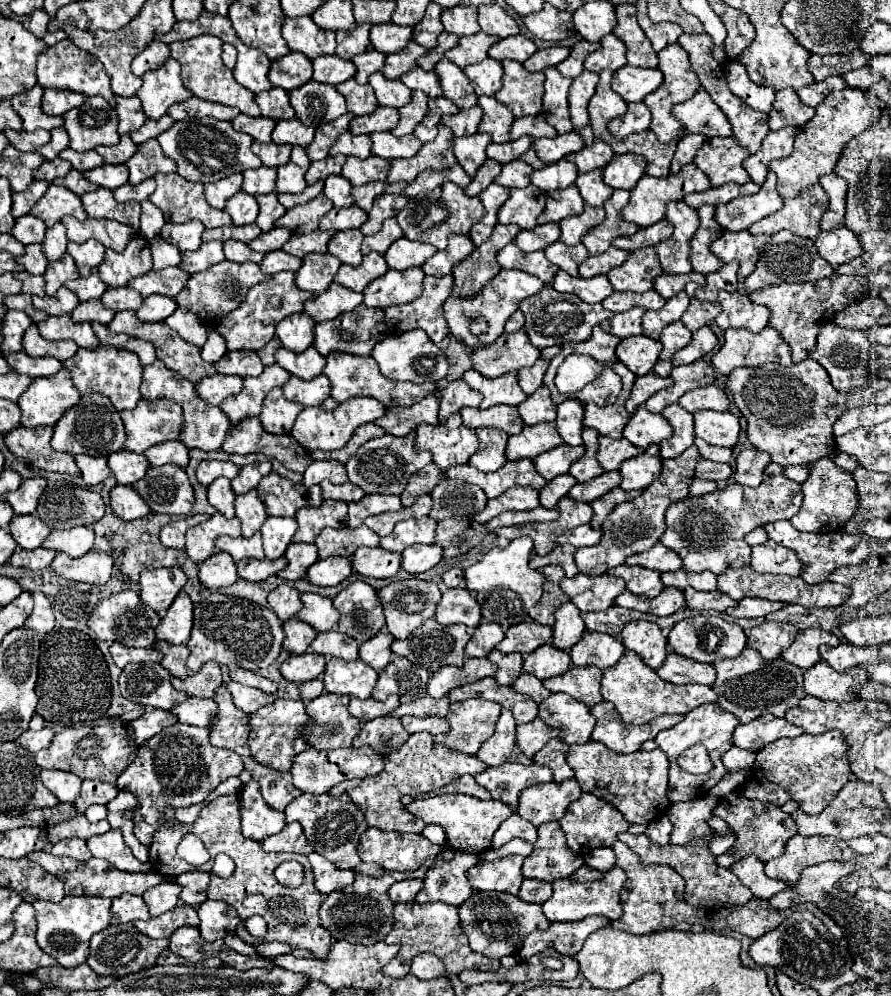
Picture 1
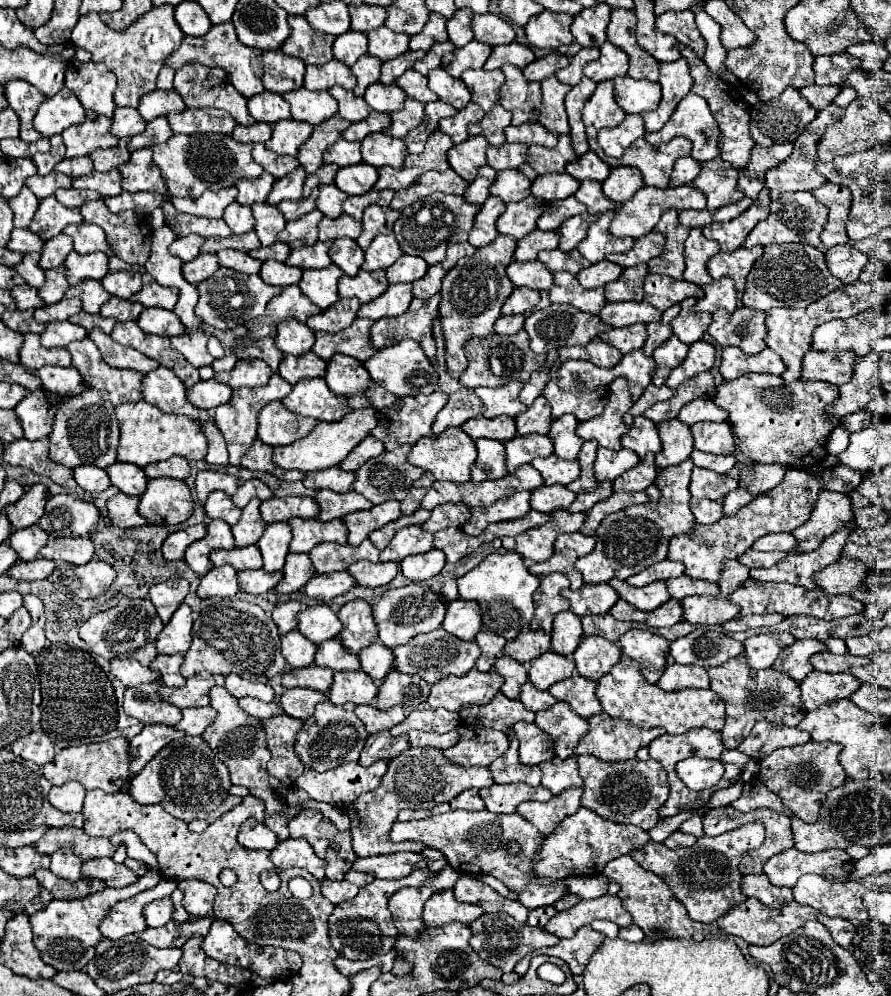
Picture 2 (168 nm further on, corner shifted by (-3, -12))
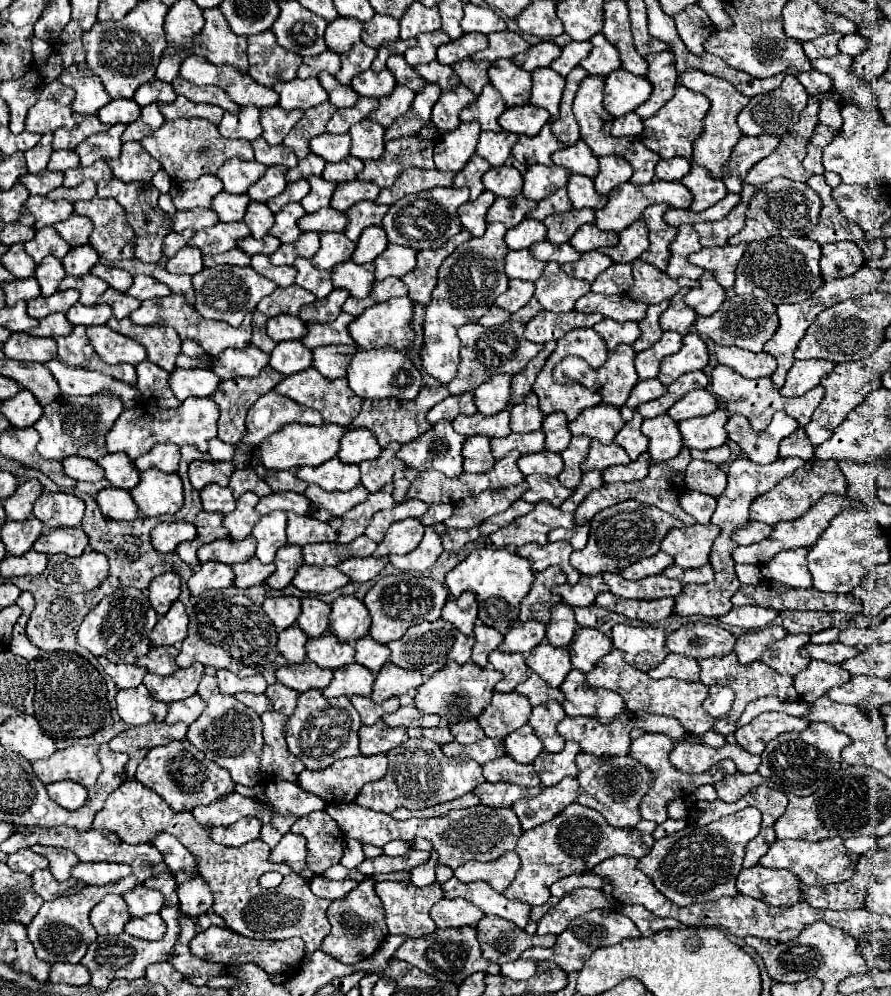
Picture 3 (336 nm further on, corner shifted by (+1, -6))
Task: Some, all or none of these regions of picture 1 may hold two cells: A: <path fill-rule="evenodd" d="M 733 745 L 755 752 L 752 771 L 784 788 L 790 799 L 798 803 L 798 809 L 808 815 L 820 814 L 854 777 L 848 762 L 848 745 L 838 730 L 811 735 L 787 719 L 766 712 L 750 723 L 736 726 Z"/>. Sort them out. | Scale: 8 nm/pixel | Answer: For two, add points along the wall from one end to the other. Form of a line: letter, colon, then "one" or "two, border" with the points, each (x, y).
A: two, border (805, 732), (797, 736), (775, 738), (755, 752)

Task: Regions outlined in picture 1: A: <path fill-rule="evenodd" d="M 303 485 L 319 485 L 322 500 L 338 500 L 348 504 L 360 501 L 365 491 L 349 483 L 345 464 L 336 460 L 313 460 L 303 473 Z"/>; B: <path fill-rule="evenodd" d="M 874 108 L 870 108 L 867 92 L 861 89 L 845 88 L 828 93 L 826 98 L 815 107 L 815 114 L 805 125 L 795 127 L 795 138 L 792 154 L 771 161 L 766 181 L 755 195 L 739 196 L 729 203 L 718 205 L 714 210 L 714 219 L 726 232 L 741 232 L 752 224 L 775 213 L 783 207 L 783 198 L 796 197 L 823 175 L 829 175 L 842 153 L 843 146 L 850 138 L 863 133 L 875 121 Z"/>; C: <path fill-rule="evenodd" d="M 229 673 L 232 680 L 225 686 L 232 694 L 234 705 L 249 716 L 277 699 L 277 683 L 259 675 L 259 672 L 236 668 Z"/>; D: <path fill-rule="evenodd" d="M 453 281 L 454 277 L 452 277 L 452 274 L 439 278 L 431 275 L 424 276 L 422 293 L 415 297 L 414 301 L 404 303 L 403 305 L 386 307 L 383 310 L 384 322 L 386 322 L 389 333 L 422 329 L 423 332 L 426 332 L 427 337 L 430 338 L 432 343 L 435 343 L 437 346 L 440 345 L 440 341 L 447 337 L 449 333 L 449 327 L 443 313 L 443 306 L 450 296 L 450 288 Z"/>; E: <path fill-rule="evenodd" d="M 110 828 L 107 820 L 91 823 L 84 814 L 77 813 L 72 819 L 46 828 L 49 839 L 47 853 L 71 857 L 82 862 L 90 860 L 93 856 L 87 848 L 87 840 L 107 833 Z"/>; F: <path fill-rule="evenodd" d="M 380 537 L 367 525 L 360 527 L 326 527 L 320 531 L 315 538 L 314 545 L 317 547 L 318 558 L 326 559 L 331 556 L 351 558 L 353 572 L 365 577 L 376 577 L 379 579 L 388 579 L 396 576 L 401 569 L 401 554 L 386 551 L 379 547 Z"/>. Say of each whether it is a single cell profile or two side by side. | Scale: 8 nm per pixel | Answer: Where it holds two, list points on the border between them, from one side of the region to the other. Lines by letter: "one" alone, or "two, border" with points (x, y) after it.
A: two, border (347, 481), (334, 484), (324, 479), (318, 484)
B: two, border (769, 172), (771, 171), (776, 177), (776, 190), (783, 197)
C: two, border (231, 680), (253, 687), (274, 694)
D: one
E: two, border (86, 840), (71, 837), (49, 844)
F: two, border (378, 546), (360, 546), (351, 555), (351, 558)

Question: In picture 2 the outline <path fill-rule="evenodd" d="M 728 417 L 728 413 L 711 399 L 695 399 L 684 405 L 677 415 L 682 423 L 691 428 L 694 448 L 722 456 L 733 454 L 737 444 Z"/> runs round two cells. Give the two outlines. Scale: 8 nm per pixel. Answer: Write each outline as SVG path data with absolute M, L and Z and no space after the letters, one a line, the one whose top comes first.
M695 399L684 405L677 415L677 418L690 428L699 422L728 422L728 417L728 413L711 399Z
M699 422L691 427L694 448L713 455L731 455L734 453L737 438L730 422Z

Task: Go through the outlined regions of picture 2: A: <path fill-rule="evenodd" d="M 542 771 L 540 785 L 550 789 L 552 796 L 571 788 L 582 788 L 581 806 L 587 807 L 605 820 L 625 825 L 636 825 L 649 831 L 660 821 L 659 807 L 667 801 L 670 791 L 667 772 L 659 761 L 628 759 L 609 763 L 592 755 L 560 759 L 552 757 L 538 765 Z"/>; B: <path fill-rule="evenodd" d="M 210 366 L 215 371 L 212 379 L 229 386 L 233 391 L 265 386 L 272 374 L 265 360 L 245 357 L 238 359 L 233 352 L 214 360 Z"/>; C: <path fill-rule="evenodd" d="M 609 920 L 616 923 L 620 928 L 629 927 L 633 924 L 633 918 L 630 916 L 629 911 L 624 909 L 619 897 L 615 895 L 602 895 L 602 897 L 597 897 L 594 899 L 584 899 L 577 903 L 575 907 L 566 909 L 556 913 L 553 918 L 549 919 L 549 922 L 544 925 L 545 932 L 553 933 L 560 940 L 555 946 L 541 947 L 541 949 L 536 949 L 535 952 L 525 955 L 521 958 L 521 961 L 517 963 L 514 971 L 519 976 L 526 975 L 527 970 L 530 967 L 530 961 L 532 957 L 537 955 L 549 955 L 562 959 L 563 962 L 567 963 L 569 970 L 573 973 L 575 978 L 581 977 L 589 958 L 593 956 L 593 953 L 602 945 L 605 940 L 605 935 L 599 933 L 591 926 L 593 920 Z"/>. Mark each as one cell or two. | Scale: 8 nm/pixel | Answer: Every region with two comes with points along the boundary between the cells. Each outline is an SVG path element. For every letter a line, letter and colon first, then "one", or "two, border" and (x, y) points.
A: two, border (576, 756), (578, 775), (582, 780), (582, 788)
B: two, border (238, 359), (230, 369), (215, 373)
C: two, border (590, 924), (584, 924), (572, 936), (560, 939)

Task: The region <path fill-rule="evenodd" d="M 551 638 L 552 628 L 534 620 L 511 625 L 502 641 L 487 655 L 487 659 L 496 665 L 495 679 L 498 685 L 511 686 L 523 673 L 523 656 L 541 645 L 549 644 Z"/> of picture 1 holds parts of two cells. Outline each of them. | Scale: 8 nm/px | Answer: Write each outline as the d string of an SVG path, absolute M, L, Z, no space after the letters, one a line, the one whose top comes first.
M527 620L511 625L495 649L502 653L517 652L526 656L537 647L549 644L551 638L552 628L536 623L534 620Z
M493 649L487 655L487 659L496 665L495 679L498 685L511 686L513 681L523 673L523 656L520 653L502 653L498 649Z

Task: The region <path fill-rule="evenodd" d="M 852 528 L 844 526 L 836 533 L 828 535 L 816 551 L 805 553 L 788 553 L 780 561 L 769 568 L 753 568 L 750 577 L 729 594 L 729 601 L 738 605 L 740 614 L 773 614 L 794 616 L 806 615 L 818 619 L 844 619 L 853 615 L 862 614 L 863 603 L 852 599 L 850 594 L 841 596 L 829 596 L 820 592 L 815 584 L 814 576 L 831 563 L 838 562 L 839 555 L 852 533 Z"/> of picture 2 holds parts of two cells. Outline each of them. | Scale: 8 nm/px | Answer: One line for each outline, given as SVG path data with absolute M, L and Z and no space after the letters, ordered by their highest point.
M844 526L828 535L816 551L790 552L769 568L753 568L750 577L757 581L786 582L800 585L804 589L815 589L817 585L814 576L831 563L838 562L852 530L849 526Z
M751 577L743 585L739 585L739 589L729 594L729 601L738 605L740 614L743 615L777 613L784 617L806 615L826 620L844 619L844 617L862 614L864 608L863 603L852 599L850 594L829 596L827 593L820 592L818 588L810 590L791 583L757 581Z

